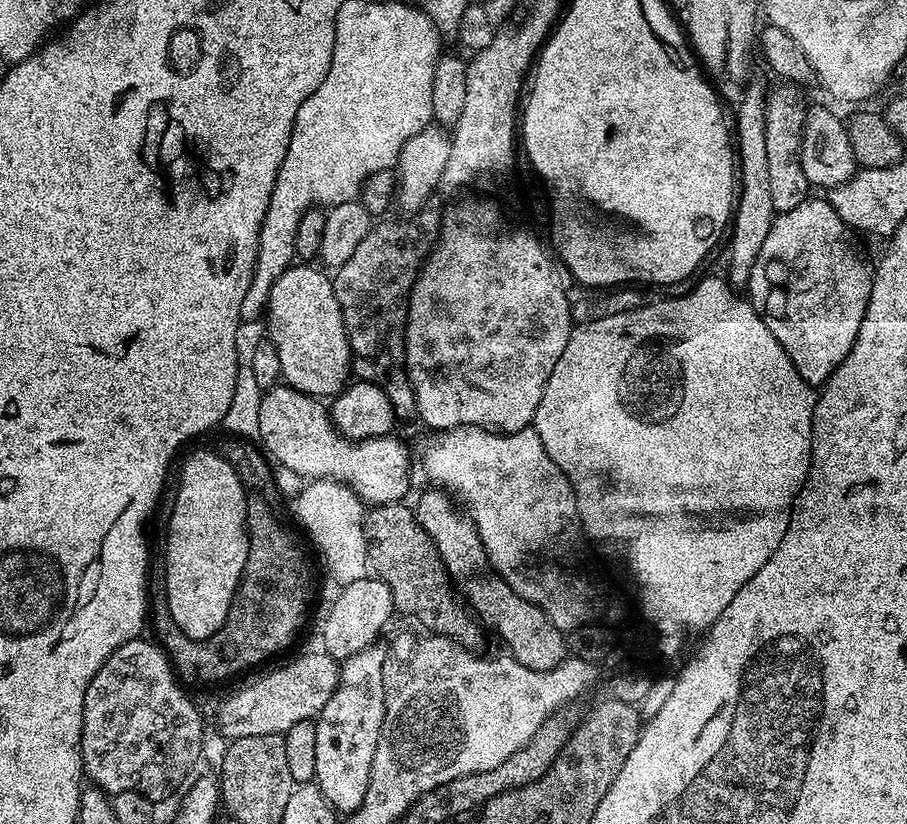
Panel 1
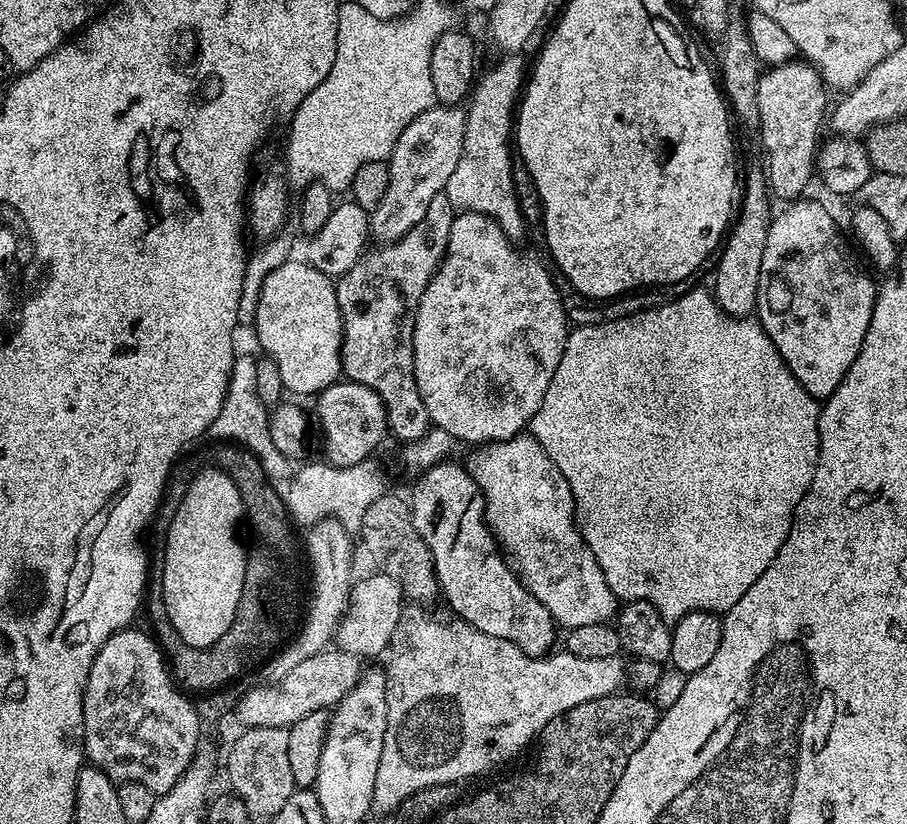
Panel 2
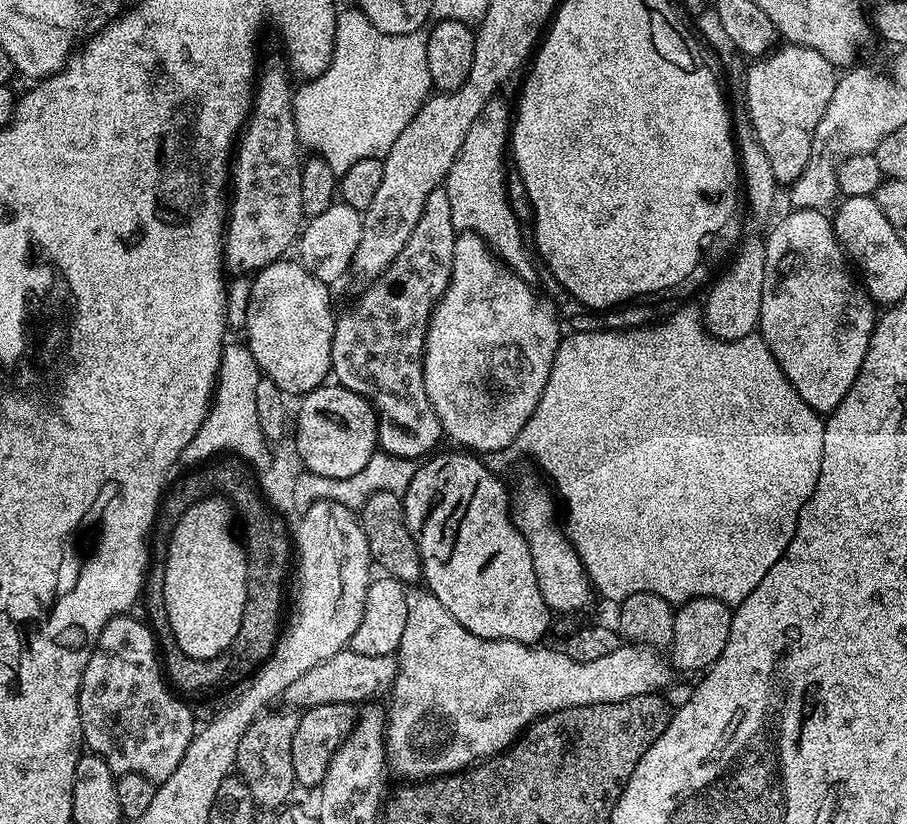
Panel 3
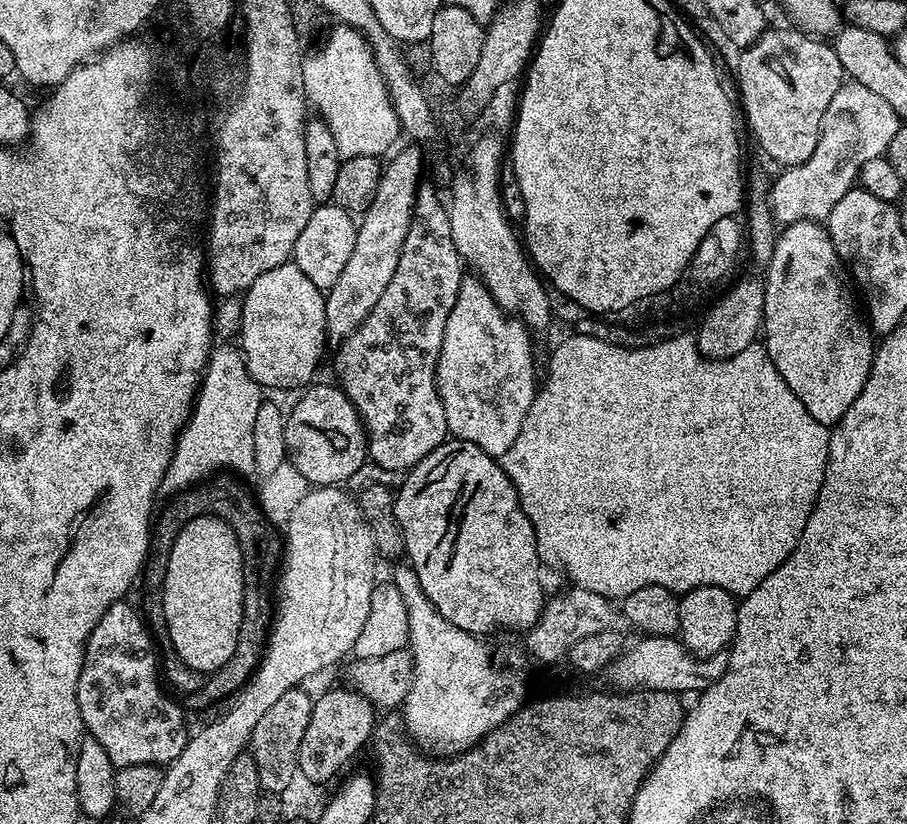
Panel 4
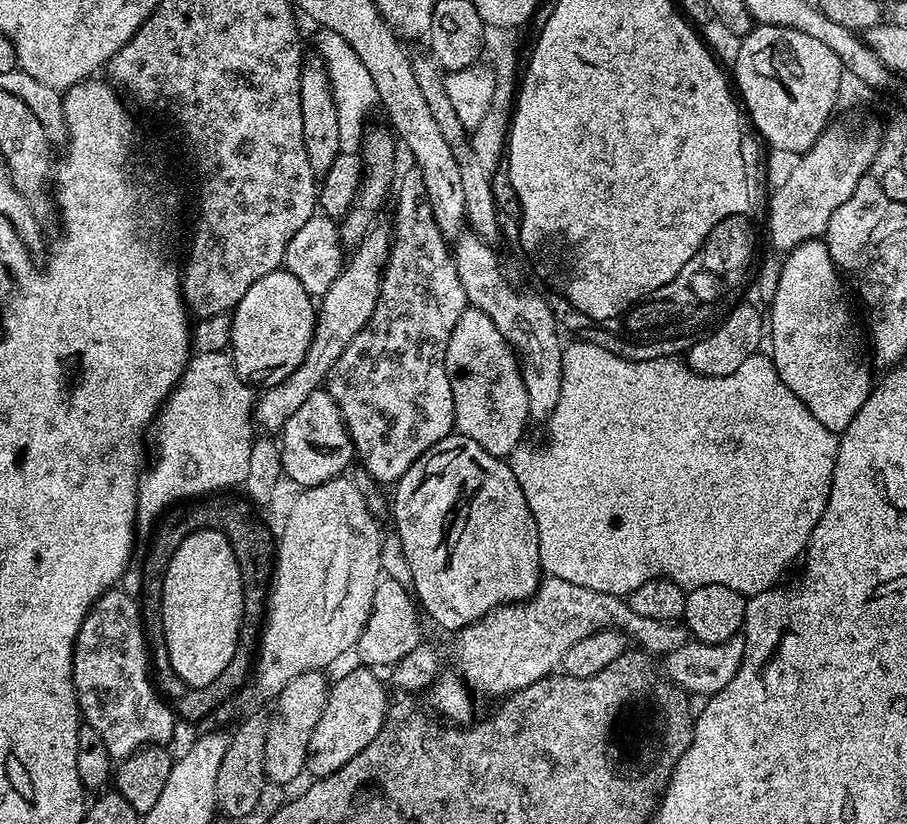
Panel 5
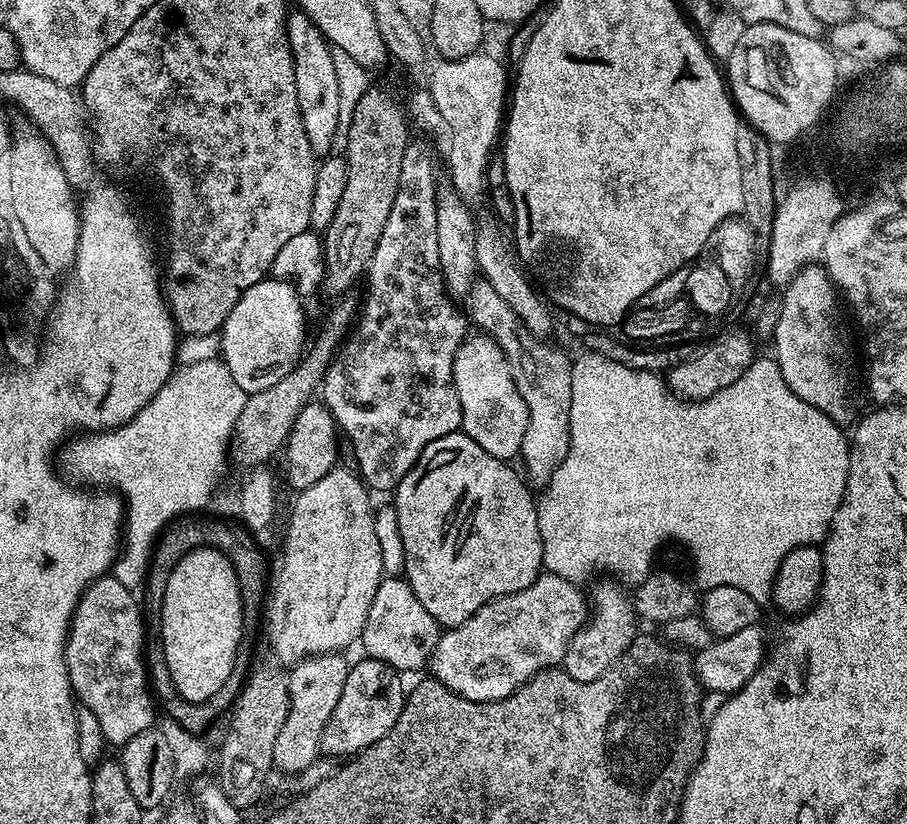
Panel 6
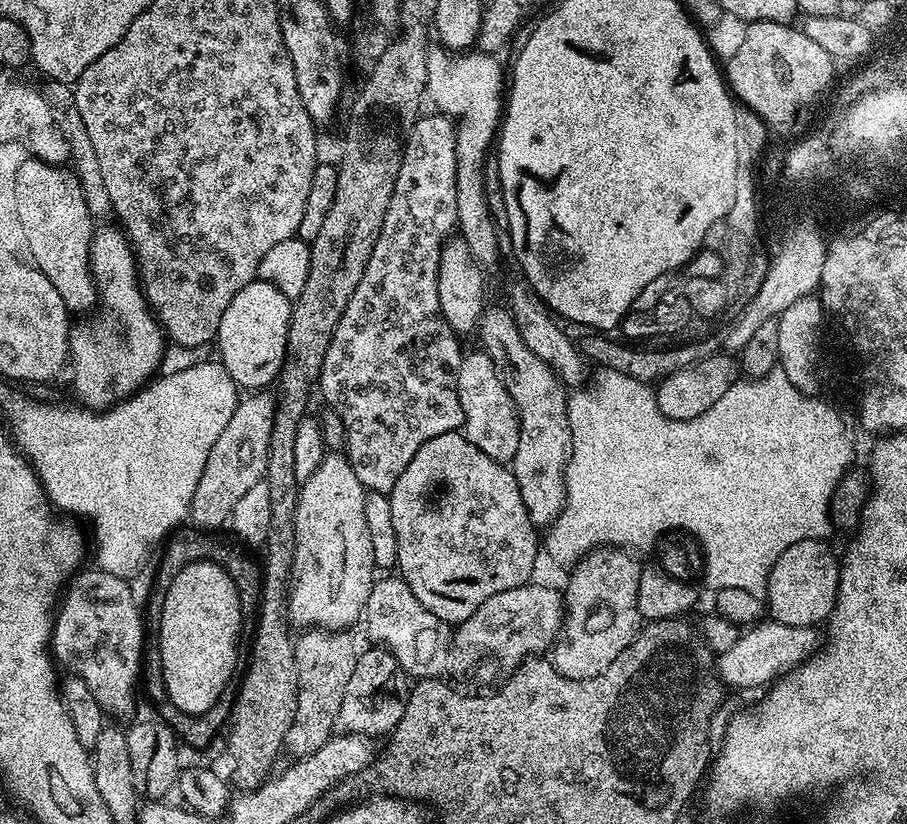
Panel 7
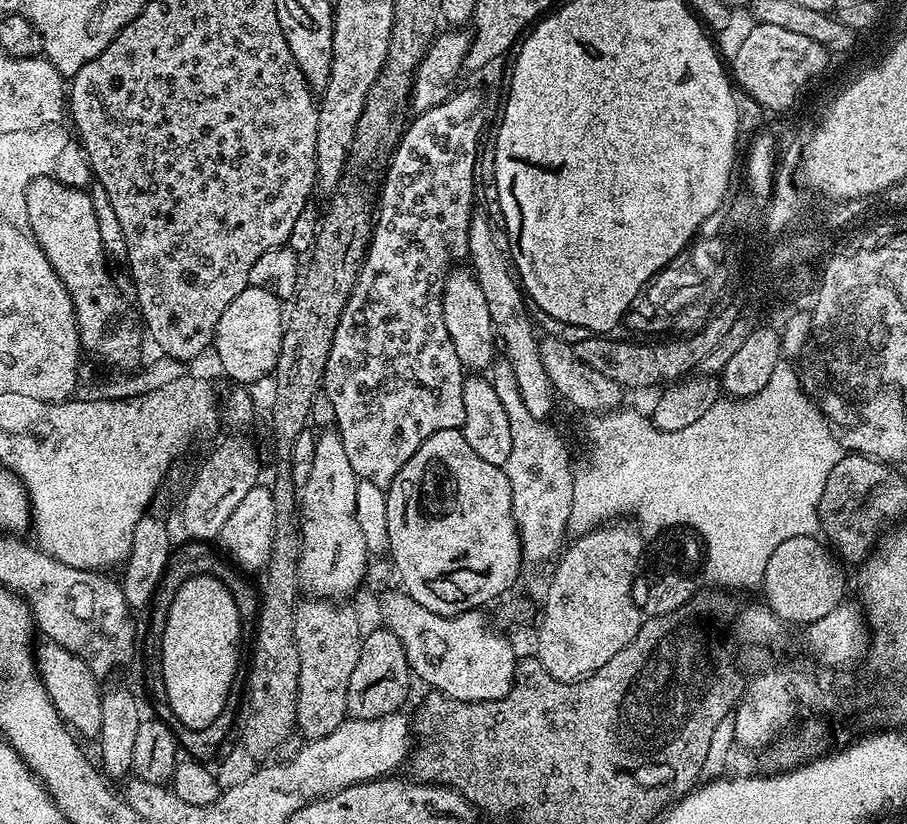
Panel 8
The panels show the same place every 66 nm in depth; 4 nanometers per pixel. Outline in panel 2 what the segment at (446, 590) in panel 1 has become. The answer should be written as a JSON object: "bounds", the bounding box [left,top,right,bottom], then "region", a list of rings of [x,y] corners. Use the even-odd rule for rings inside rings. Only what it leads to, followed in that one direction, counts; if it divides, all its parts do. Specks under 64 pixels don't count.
{"bounds":[358,494,440,606],"region":[[[387,494],[371,503],[362,517],[358,540],[359,537],[364,543],[365,550],[372,552],[373,558],[380,563],[377,564],[379,571],[394,578],[409,601],[424,606],[427,605],[427,600],[437,599],[440,596],[430,550],[426,542],[422,542],[418,530],[414,530],[412,510],[405,497],[403,500],[400,496]]]}

